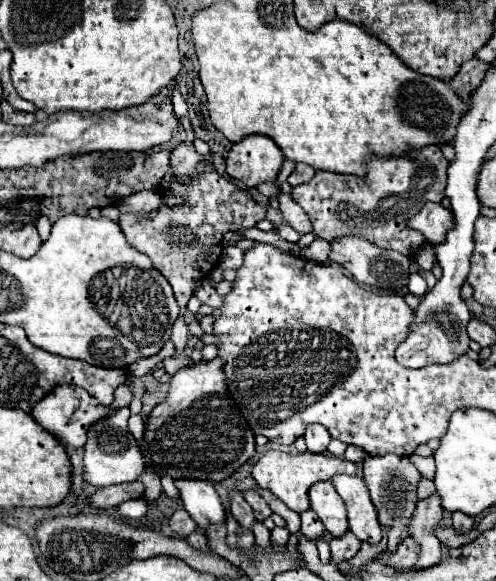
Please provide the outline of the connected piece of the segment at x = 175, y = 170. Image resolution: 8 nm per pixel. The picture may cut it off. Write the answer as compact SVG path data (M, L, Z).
M180 143L170 155L170 173L158 185L164 207L152 213L124 213L118 223L126 241L148 255L154 269L168 279L180 307L186 307L192 297L194 283L208 277L212 267L218 265L222 235L238 227L252 227L266 217L266 207L256 203L246 191L236 189L226 177L218 175L210 157L202 173L196 173L198 161L200 155L194 147Z

